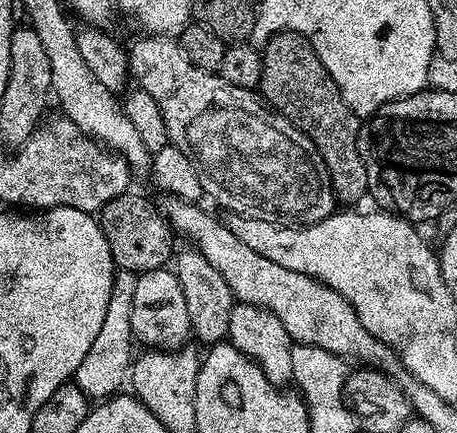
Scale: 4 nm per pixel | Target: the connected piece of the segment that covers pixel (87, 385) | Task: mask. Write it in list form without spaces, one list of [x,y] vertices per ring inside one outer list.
[[[131,275],[116,276],[113,283],[113,291],[109,295],[109,307],[105,311],[105,319],[101,323],[101,333],[97,339],[93,339],[93,347],[89,347],[89,352],[83,360],[84,365],[77,367],[73,383],[89,399],[106,399],[116,396],[119,389],[129,381],[129,374],[132,371],[132,358],[127,356],[131,353],[131,345],[135,341],[133,331],[133,303],[135,302],[135,292],[137,283],[135,277]]]

